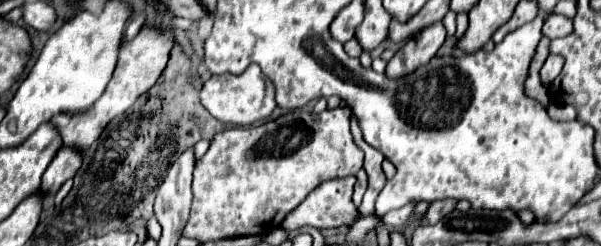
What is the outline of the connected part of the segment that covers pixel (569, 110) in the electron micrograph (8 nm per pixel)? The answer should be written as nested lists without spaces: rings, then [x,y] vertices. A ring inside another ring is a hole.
[[[550,105],[548,107],[548,115],[554,119],[554,121],[572,121],[576,119],[576,109],[572,105]]]

